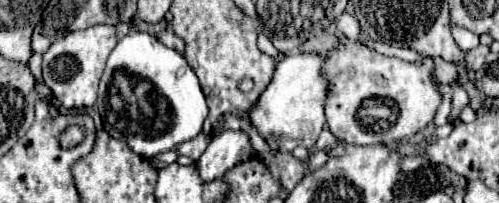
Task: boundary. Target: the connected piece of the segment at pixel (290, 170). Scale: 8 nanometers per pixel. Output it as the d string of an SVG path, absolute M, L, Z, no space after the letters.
M225 115L225 123L213 133L221 133L223 129L239 129L239 131L243 131L249 137L249 141L251 141L253 149L257 151L257 155L261 155L265 159L265 163L271 169L273 177L279 179L283 183L283 187L295 187L305 177L309 159L301 161L301 159L293 157L291 153L281 153L281 151L269 149L269 145L265 141L261 141L259 131L253 125L245 123L241 117Z

